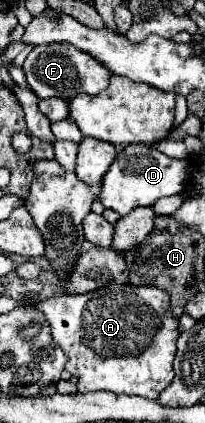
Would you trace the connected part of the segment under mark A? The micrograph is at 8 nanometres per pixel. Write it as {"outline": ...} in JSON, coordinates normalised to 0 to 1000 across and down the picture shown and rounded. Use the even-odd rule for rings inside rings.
{"outline":[[[532,671],[502,681],[473,681],[454,690],[424,695],[307,695],[278,704],[220,704],[190,714],[190,733],[210,733],[210,742],[229,747],[239,766],[249,766],[249,790],[268,799],[268,809],[307,823],[307,832],[327,832],[337,856],[317,865],[317,875],[337,875],[366,894],[376,894],[376,922],[385,927],[473,927],[473,922],[532,922],[561,931],[629,931],[629,936],[776,936],[844,898],[844,846],[863,832],[863,799],[873,799],[873,752],[844,747],[834,738],[834,714],[824,714],[824,695],[785,681],[746,681],[746,676],[649,676],[649,671]]]}

